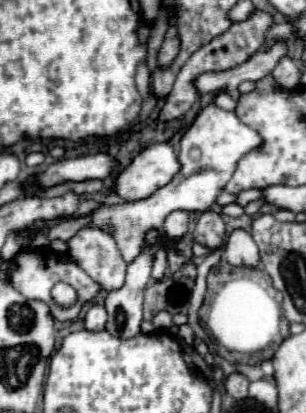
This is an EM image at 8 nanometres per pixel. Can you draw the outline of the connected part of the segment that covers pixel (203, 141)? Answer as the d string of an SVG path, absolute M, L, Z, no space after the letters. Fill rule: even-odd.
M210 104L196 116L194 124L184 132L180 140L180 152L178 152L182 162L180 174L168 186L164 186L164 190L152 194L152 198L116 204L116 206L104 206L100 214L92 214L92 226L100 226L102 230L108 230L116 238L124 262L132 264L144 246L142 236L146 230L160 228L172 210L186 210L186 212L210 210L210 206L216 202L216 198L222 194L224 186L232 178L240 158L244 158L254 148L262 146L262 142L264 142L262 136L250 126L246 126L234 112Z

